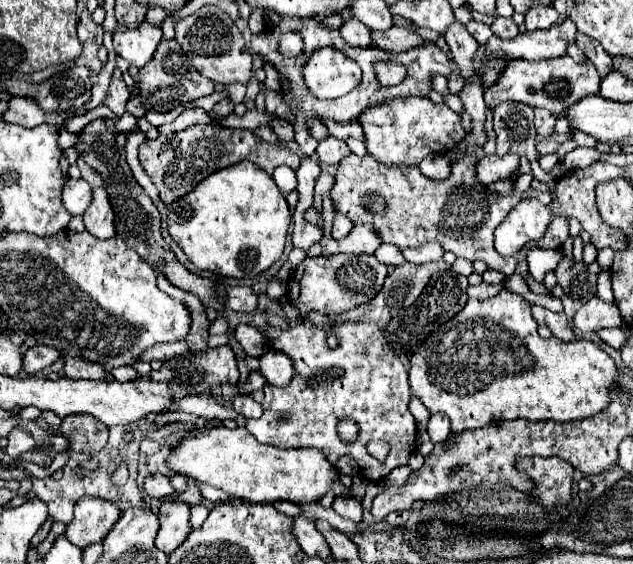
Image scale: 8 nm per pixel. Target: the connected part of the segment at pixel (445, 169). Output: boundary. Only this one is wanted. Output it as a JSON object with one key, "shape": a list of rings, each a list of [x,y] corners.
{"shape":[[[433,154],[432,156],[426,156],[422,162],[420,162],[420,170],[424,172],[424,176],[428,178],[434,178],[434,180],[446,180],[452,172],[452,164],[450,159],[444,154]]]}

